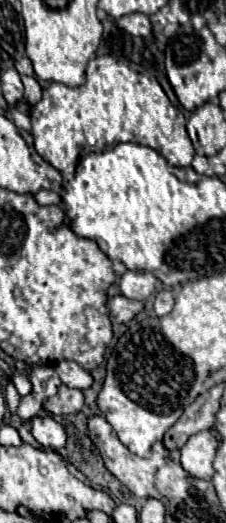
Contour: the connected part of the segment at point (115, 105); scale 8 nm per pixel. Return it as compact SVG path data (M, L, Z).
M98 56L92 58L86 68L86 84L80 88L68 88L64 84L52 82L42 90L40 102L30 108L32 118L32 136L36 152L58 172L74 174L78 160L82 160L88 152L102 152L106 144L116 142L138 142L162 154L172 166L190 166L194 158L194 146L186 132L186 118L184 114L172 106L168 96L164 94L162 86L154 76L144 72L144 68L125 58L112 56Z

